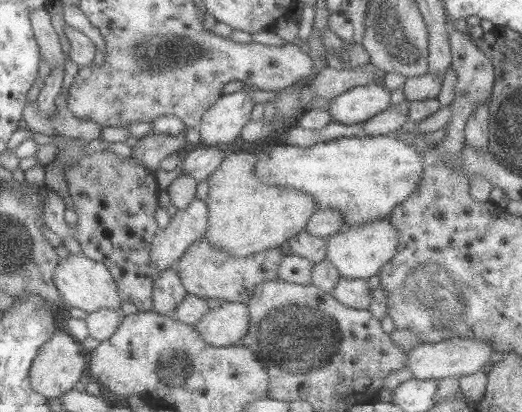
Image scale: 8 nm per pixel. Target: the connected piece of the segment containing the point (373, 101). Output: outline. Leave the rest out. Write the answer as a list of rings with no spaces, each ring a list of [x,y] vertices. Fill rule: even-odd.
[[[382,84],[357,86],[327,101],[330,117],[344,125],[363,123],[390,106],[390,92]]]

